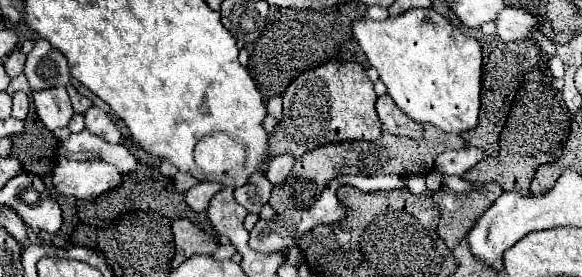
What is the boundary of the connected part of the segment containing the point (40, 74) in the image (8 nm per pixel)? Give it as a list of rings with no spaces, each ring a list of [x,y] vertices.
[[[38,39],[34,49],[28,53],[24,75],[32,91],[64,87],[70,81],[66,57],[58,49],[54,49],[46,39]]]

